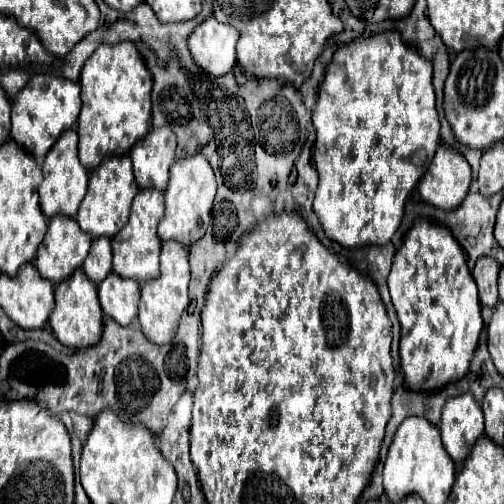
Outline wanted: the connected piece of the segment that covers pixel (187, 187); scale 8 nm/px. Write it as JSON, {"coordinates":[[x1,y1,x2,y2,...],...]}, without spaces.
{"coordinates":[[192,155,178,159,170,167,170,181,168,189,164,191,166,199,166,215,158,225,158,235,162,241,178,241,182,245,190,245,198,239,204,237,210,215,212,215,212,205,214,205,214,195,216,195,216,181,212,167,204,159,204,155]]}

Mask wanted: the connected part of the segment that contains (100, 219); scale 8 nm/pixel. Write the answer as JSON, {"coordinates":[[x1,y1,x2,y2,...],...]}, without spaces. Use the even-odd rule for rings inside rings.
{"coordinates":[[128,155,106,159,90,175,88,193,86,193,84,201,80,203,80,209,78,209,78,215,76,215,76,221,80,223,80,229,94,235,94,237,102,237,102,235,104,237,114,237,128,223,130,205,132,205,132,199,136,197,138,189,140,187,134,181,132,163,130,163]]}

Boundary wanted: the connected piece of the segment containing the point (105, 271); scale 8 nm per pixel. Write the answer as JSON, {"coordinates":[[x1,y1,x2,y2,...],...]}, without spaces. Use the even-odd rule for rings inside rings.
{"coordinates":[[94,239,92,249,84,261,84,273,100,285,112,273,112,249,110,239]]}

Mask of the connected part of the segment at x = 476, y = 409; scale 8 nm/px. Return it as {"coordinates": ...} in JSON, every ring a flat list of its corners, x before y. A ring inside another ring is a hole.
{"coordinates":[[464,393,446,401,440,433,448,455,456,463,462,463,468,457,468,451,472,451,472,443,476,443,476,439,484,433,482,409,472,395]]}

